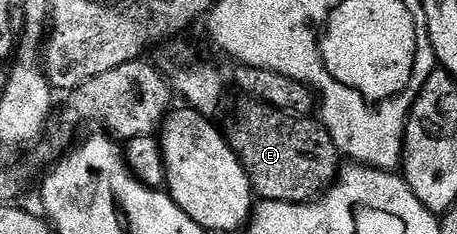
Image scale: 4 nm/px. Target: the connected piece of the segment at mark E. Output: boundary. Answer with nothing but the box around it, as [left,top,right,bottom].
[226,101,342,203]

